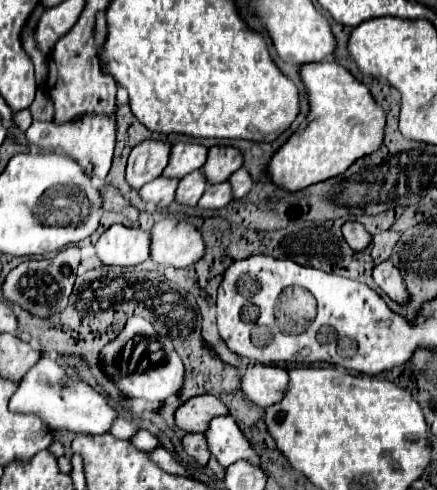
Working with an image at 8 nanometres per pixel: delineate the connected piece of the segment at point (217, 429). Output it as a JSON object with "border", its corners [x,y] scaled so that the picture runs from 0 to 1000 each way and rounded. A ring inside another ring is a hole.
{"border":[[[490,849],[467,882],[481,927],[517,955],[526,943],[568,939],[590,947],[586,922],[572,914],[568,898],[554,890],[531,849]]]}

